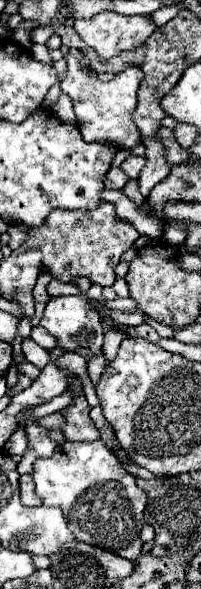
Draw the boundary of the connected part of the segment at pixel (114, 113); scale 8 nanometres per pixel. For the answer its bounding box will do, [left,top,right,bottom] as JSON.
[60,53,142,149]

